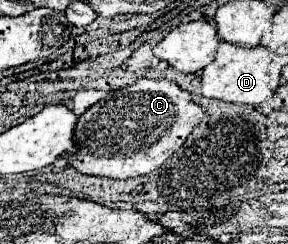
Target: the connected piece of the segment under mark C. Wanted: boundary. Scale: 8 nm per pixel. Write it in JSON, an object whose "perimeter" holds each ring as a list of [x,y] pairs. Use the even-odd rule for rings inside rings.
{"perimeter":[[[137,79],[131,87],[107,93],[77,119],[73,135],[75,153],[67,157],[67,165],[83,175],[107,179],[149,175],[185,143],[201,117],[203,109],[177,83],[167,79]]]}

